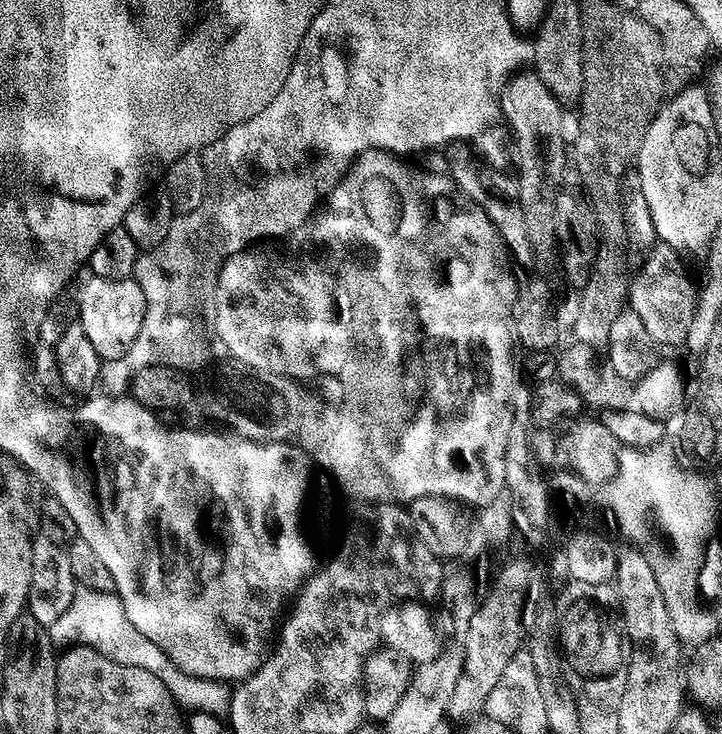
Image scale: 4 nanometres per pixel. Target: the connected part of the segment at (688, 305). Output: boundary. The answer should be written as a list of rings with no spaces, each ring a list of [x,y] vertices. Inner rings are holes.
[[[657,242],[643,264],[635,269],[628,285],[627,307],[642,318],[642,323],[650,334],[650,338],[658,346],[679,344],[684,346],[691,319],[694,318],[698,305],[698,288],[692,285],[688,272],[684,269],[681,255],[668,244]]]

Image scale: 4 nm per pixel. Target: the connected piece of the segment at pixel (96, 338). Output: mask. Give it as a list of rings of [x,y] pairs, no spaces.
[[[89,275],[87,279],[78,291],[78,322],[82,330],[86,330],[86,338],[90,338],[101,361],[122,358],[130,346],[134,346],[138,330],[142,330],[142,318],[146,318],[146,294],[142,294],[142,286],[138,286],[135,278],[111,280]]]

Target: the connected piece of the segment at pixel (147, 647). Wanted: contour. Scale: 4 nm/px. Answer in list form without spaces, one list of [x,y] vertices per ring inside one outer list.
[[[77,587],[66,614],[62,614],[58,622],[47,625],[47,630],[53,645],[92,648],[106,659],[113,660],[122,666],[132,666],[154,674],[154,678],[164,683],[166,690],[185,713],[204,713],[207,716],[219,718],[229,715],[233,689],[225,681],[190,676],[181,668],[174,666],[164,651],[154,646],[154,642],[150,642],[150,638],[146,638],[146,634],[142,634],[142,630],[138,630],[138,626],[134,626],[130,618],[126,618],[126,610],[115,592],[99,592]]]

